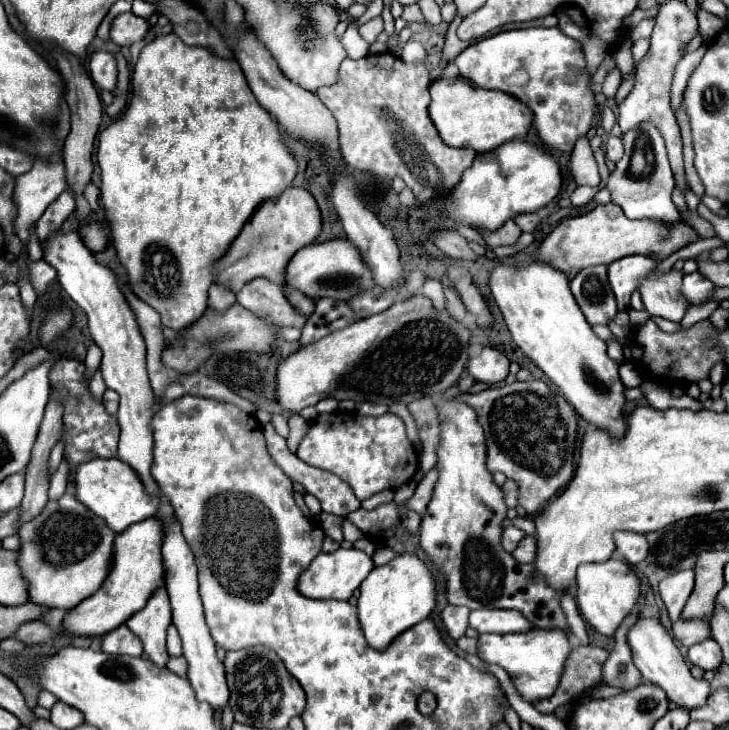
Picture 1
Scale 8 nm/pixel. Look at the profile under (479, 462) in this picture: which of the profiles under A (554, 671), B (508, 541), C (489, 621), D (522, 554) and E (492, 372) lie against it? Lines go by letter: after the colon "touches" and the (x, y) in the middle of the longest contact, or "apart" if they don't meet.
A: touches (553, 628)
B: touches (501, 543)
C: touches (507, 608)
D: touches (519, 561)
E: apart

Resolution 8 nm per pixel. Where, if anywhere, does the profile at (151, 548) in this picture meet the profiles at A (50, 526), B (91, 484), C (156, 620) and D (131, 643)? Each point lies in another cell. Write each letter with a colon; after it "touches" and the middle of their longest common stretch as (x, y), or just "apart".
A: touches (103, 579)
B: touches (135, 523)
C: touches (145, 603)
D: touches (112, 630)

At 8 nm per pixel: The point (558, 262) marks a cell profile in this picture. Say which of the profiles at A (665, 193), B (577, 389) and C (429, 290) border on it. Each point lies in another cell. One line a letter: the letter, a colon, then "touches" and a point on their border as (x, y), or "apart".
A: touches (642, 218)
B: touches (551, 266)
C: apart

